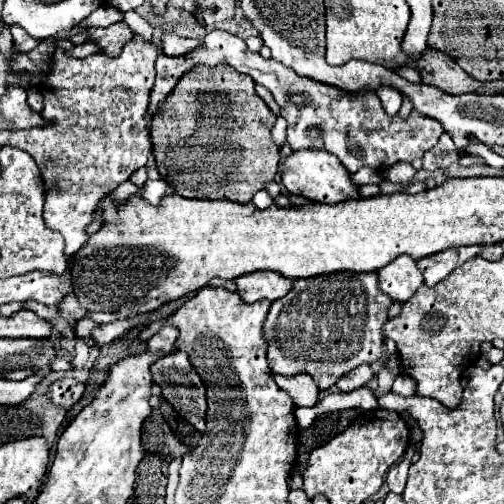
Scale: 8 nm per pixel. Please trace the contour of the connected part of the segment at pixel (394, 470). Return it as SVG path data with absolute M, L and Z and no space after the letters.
M417 446L406 451L402 460L388 470L388 474L386 474L386 484L390 486L392 492L402 494L402 490L404 490L404 486L406 486L406 480L408 480L408 468L410 468L411 465L411 458L417 451Z

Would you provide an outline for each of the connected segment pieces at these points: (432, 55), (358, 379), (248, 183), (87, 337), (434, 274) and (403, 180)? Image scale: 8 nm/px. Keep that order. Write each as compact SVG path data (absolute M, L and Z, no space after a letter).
M426 48L420 60L420 74L422 82L440 88L446 94L466 94L476 92L480 94L484 84L468 76L450 56Z
M364 364L364 366L358 366L358 368L350 370L348 374L344 374L344 376L336 382L336 386L338 386L338 390L342 390L342 392L350 392L350 390L356 390L356 388L360 388L360 386L366 386L372 378L374 378L372 368Z
M198 64L176 82L176 88L166 96L162 108L152 116L150 138L158 172L174 194L246 204L258 190L264 190L278 172L280 154L270 136L274 120L272 110L266 108L266 102L254 92L254 80L250 76L236 72L230 64L218 64L214 68Z
M90 316L80 318L78 324L76 324L76 328L74 328L74 338L84 340L84 344L86 344L88 348L96 348L98 344L96 344L96 340L92 338L92 330L94 330L96 326L98 326L98 322L94 322Z
M466 246L466 248L450 248L436 252L434 256L418 260L418 268L424 274L424 282L428 286L436 286L440 280L444 280L454 268L462 266L466 260L478 256L482 246Z
M398 162L396 166L392 166L388 172L386 172L386 178L390 182L396 182L396 184L408 184L412 182L416 176L416 170L410 162Z

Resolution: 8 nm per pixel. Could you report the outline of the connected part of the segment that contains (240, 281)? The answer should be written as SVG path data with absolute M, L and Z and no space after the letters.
M254 272L246 276L238 276L234 282L244 302L258 302L264 298L274 302L286 296L286 292L292 288L292 282L278 272Z

